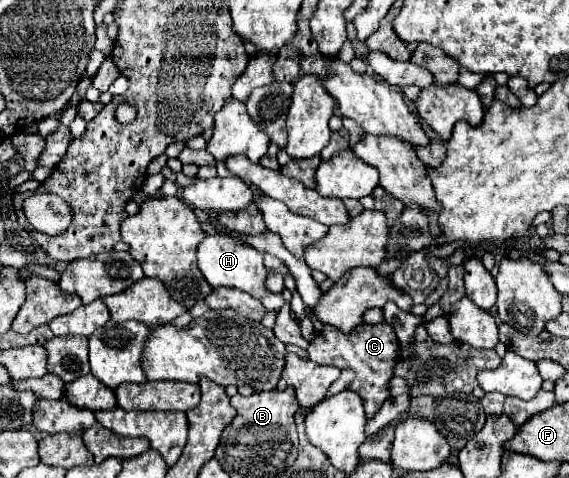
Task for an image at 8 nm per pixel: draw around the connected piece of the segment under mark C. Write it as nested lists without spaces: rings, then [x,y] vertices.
[[[387,322],[359,324],[351,334],[343,334],[333,326],[325,326],[325,330],[309,344],[307,352],[309,360],[317,364],[329,364],[340,370],[351,368],[355,371],[355,380],[347,384],[347,390],[353,390],[361,396],[367,420],[371,420],[389,398],[389,380],[393,378],[393,368],[399,360],[399,344],[395,330]]]

